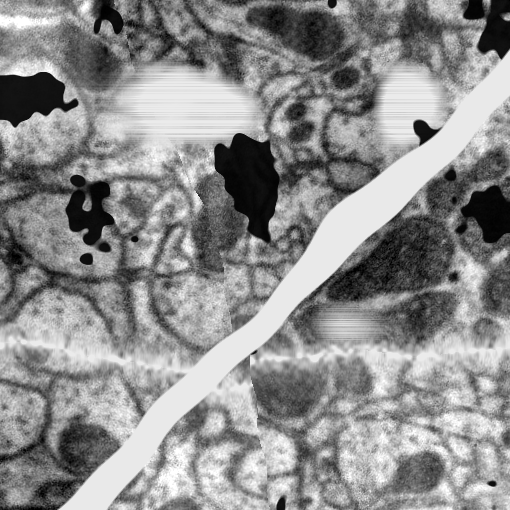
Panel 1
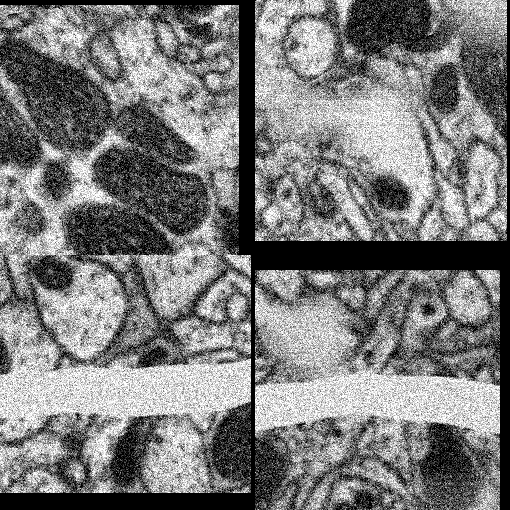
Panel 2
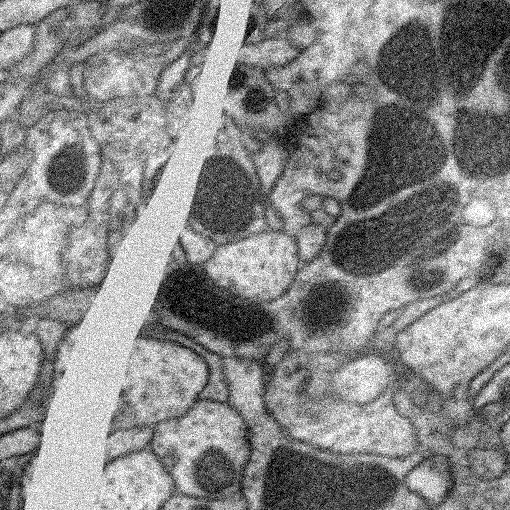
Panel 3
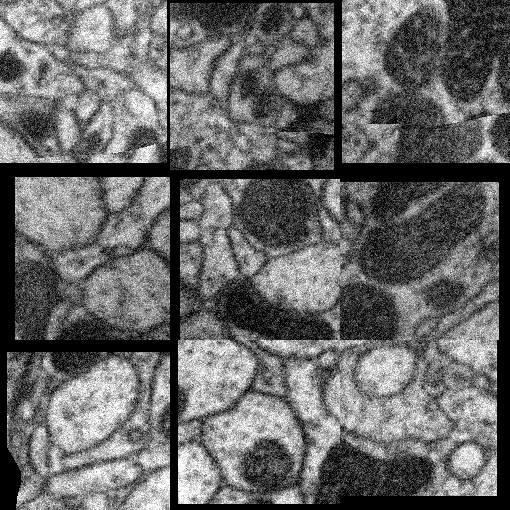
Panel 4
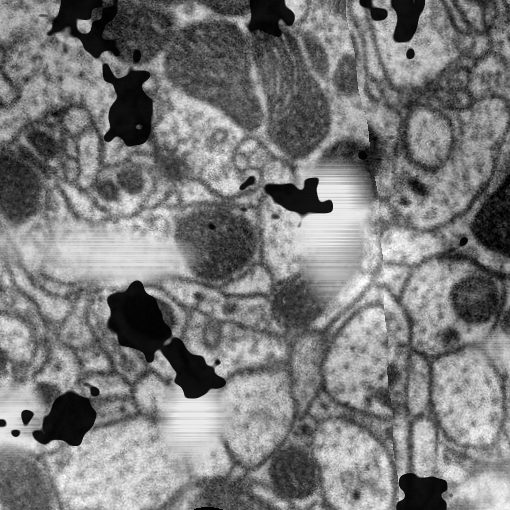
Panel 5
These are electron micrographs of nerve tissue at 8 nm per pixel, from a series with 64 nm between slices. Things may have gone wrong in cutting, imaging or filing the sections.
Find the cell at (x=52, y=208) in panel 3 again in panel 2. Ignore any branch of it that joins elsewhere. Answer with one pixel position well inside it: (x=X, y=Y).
(x=210, y=308)

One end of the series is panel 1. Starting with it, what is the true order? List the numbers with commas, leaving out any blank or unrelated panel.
1, 2, 4, 5, 3

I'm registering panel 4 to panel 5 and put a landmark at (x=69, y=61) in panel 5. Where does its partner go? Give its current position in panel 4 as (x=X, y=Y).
(x=367, y=3)

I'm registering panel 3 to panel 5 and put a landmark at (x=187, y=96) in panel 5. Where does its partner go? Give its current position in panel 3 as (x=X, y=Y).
(x=364, y=134)

